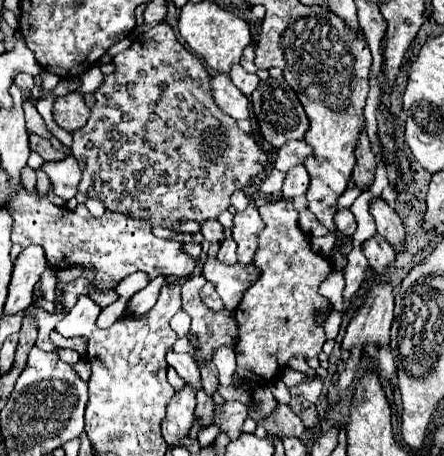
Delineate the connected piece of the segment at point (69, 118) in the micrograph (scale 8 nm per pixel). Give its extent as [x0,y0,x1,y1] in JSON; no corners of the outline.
[54,94,88,132]

